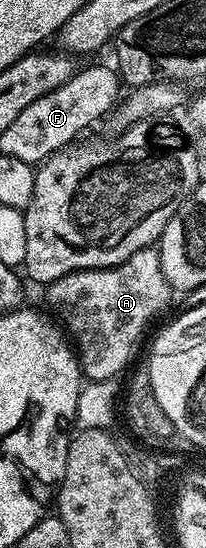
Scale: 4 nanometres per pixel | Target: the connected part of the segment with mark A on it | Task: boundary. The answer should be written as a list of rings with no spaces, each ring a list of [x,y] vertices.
[[[154,246],[133,253],[133,257],[121,261],[121,265],[116,267],[69,273],[57,281],[46,284],[45,291],[47,291],[48,305],[59,314],[58,322],[73,340],[82,374],[91,381],[122,376],[122,371],[134,361],[143,338],[145,338],[144,343],[148,338],[147,326],[170,305],[171,295],[173,296],[173,288],[169,285],[169,281],[165,281],[165,273],[161,269],[161,257]]]

